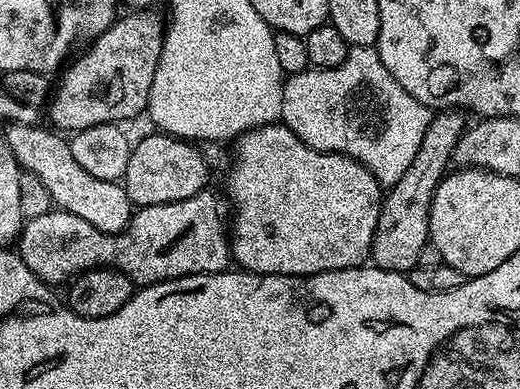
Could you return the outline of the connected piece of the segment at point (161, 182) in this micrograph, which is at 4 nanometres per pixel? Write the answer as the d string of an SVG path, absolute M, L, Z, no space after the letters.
M166 133L154 134L145 136L140 143L136 142L132 146L129 165L121 180L136 208L165 205L169 201L185 201L185 197L193 197L208 186L209 163L194 142L177 139Z

